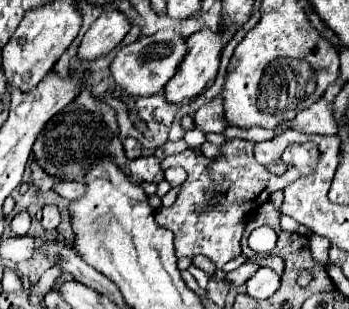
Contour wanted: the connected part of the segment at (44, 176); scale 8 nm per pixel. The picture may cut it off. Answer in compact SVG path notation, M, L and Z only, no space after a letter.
M37 162L31 164L31 172L33 172L33 176L31 176L31 178L33 178L33 186L35 186L37 190L41 190L41 192L51 190L51 186L55 184L55 178L53 178L53 176L49 176L45 170L41 170Z

